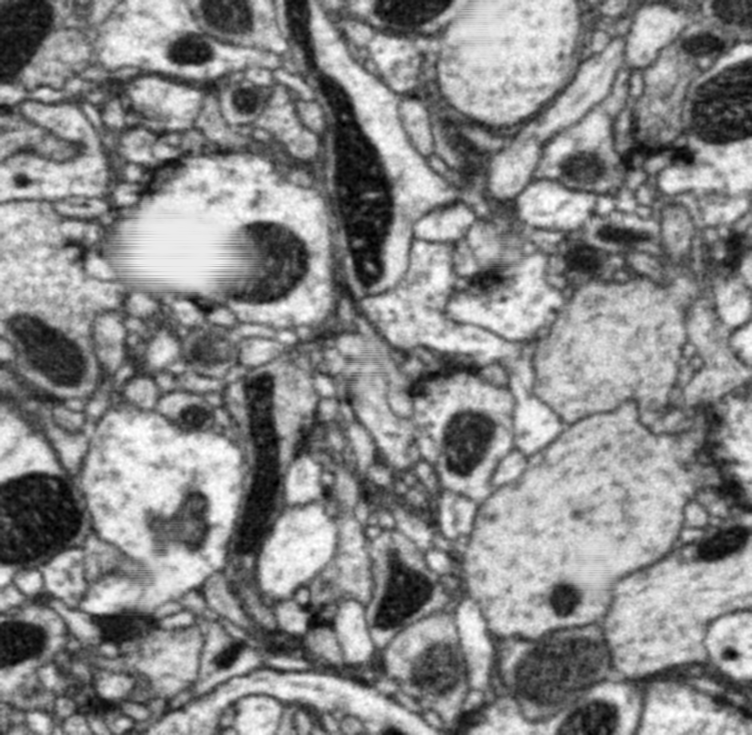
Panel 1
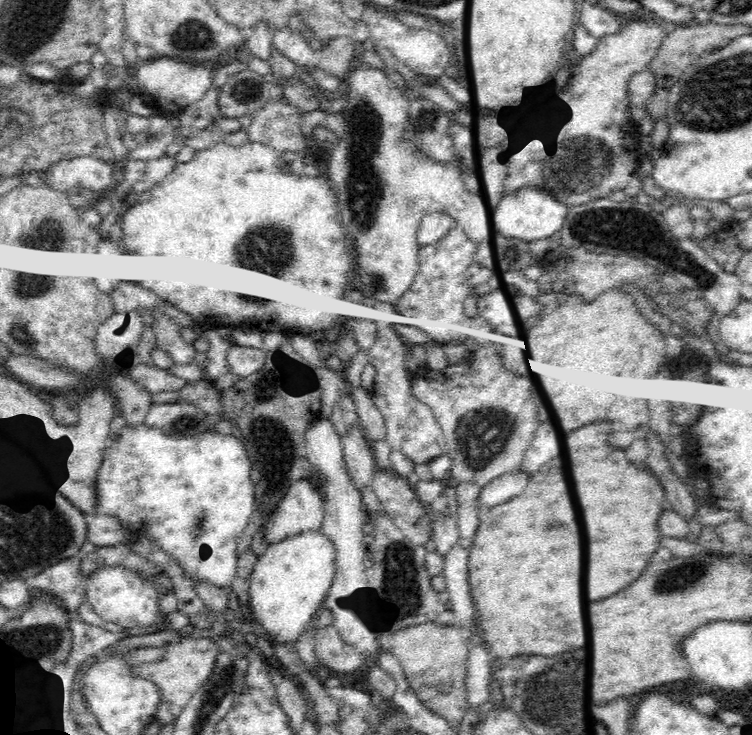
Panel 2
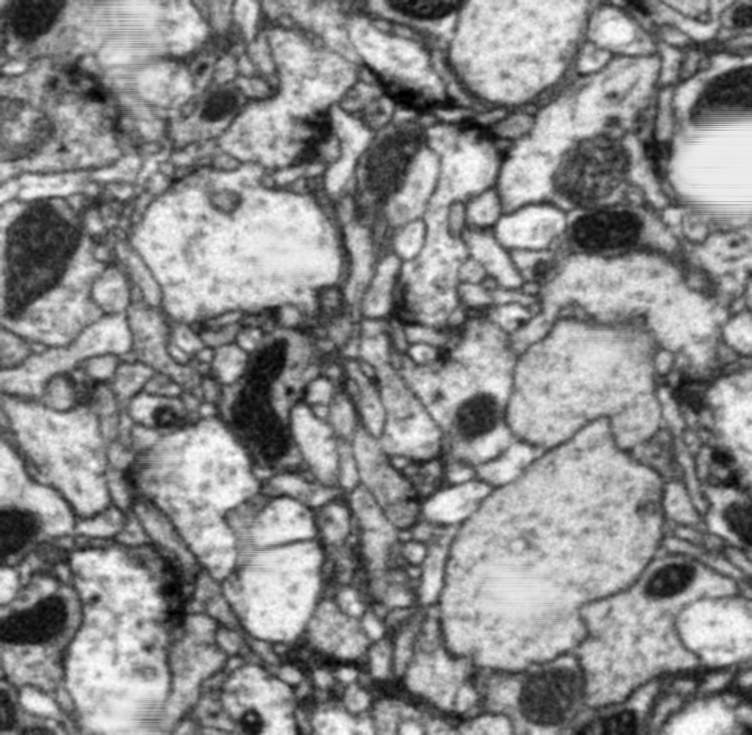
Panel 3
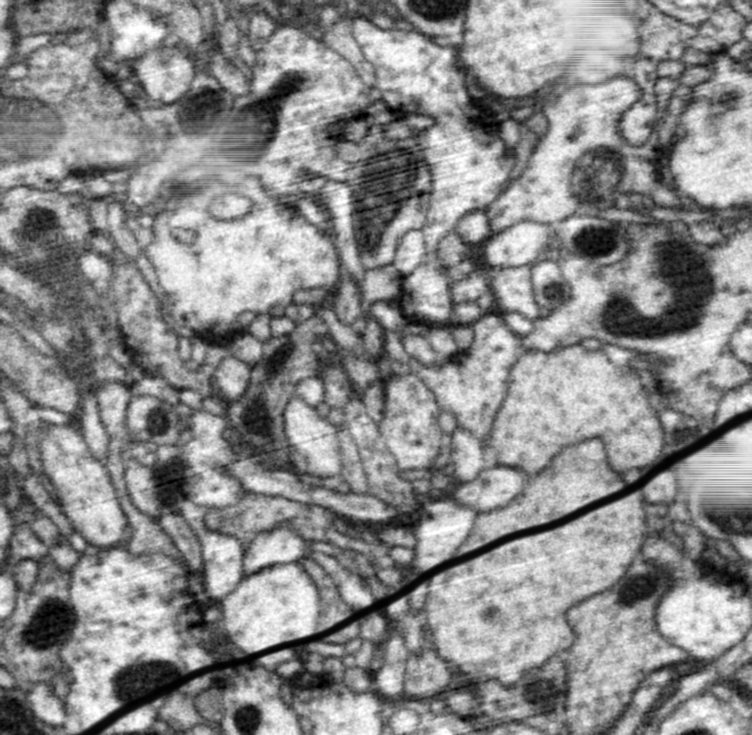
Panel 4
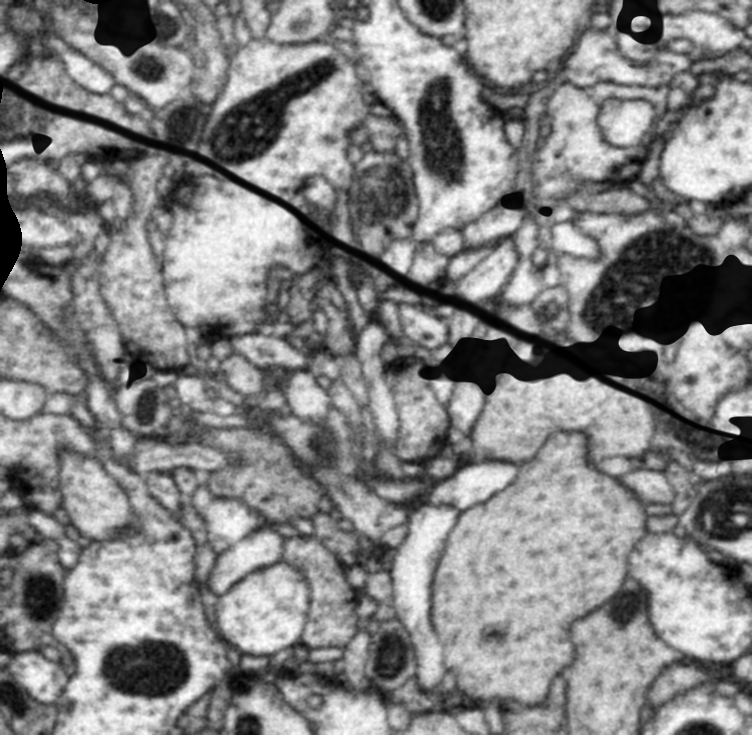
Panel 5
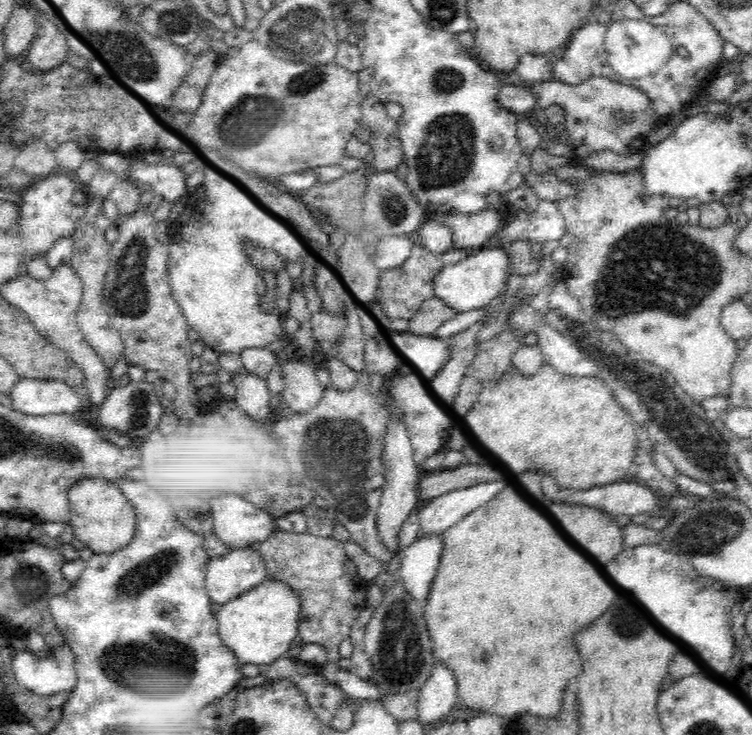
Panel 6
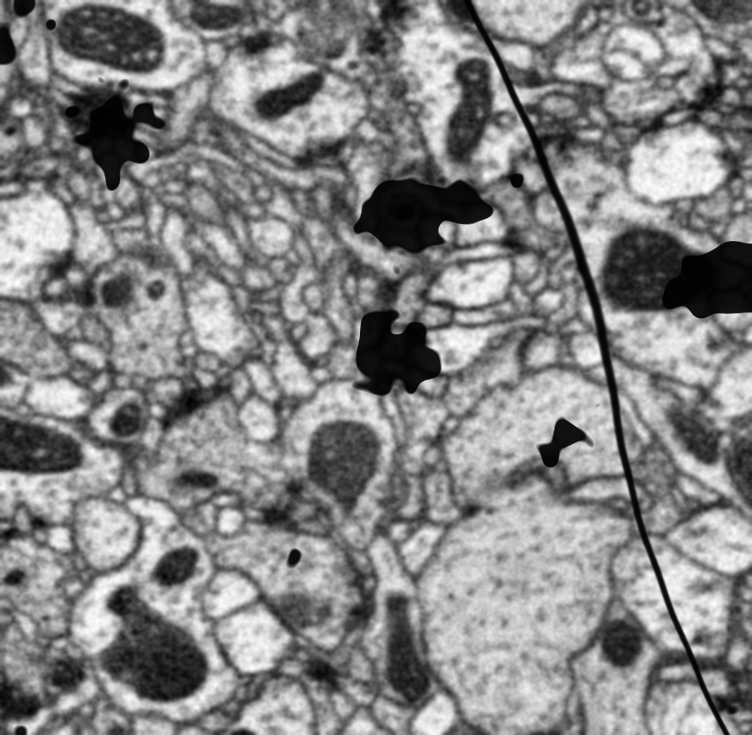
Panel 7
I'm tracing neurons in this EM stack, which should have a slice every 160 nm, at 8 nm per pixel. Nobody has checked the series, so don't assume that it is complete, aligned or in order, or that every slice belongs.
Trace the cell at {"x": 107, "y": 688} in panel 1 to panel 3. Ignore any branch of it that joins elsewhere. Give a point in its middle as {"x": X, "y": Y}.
{"x": 117, "y": 670}

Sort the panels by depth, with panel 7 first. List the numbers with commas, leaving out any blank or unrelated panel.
7, 6, 5, 4, 3, 2, 1

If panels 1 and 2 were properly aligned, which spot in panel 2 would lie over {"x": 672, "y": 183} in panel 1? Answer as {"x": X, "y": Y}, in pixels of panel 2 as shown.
{"x": 663, "y": 177}

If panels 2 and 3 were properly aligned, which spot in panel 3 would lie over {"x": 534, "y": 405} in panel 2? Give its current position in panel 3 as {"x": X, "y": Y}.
{"x": 518, "y": 402}

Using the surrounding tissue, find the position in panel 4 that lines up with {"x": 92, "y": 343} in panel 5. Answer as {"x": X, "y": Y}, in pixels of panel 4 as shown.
{"x": 92, "y": 355}

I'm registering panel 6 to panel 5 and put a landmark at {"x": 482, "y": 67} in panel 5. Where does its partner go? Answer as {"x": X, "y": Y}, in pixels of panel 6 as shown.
{"x": 481, "y": 64}

